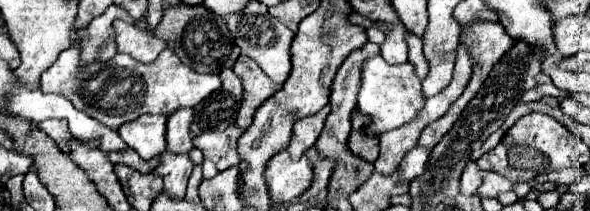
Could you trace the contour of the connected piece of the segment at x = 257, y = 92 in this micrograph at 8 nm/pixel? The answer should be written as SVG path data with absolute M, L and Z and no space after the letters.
M240 56L236 60L234 72L242 78L244 84L244 100L236 118L236 126L240 130L246 130L252 124L252 116L256 112L256 108L268 100L274 92L278 92L282 86L274 84L264 72L262 68L258 68L258 64L254 60L250 60L248 56Z

